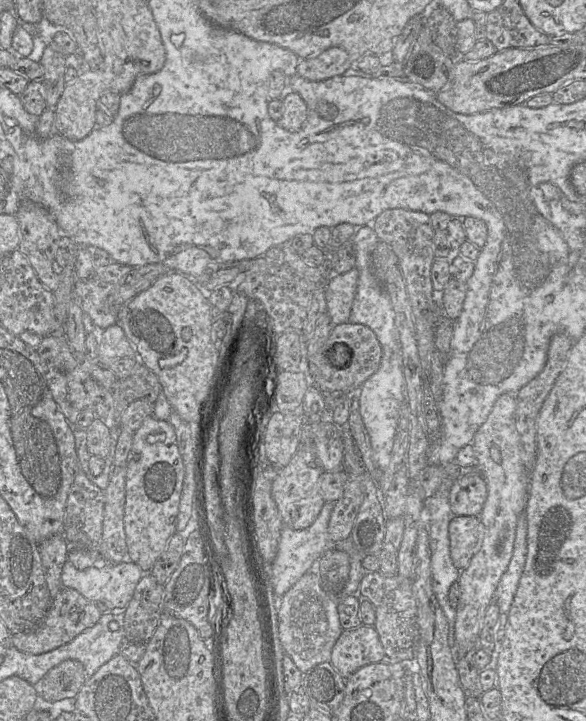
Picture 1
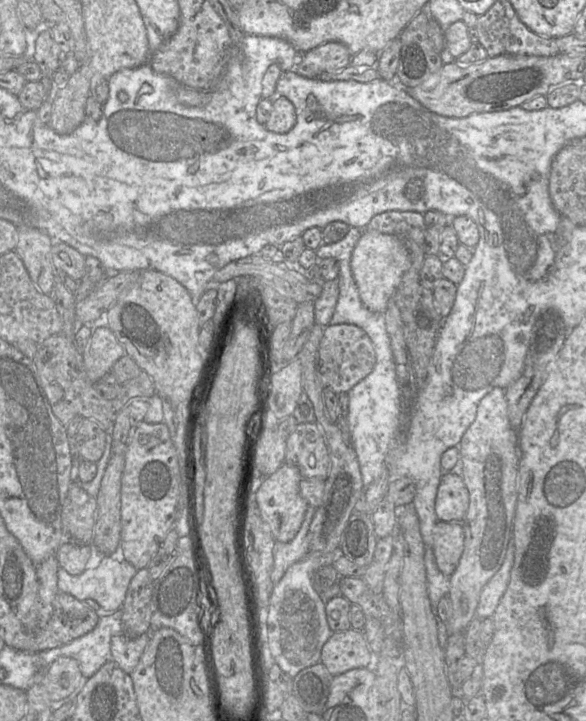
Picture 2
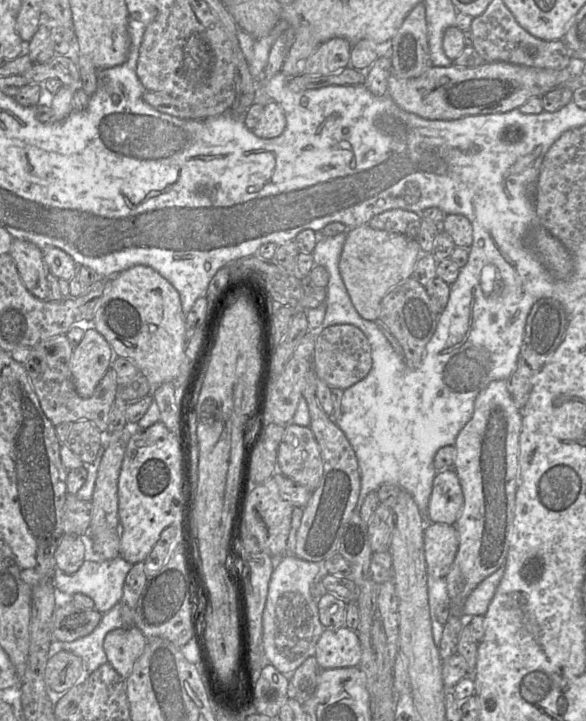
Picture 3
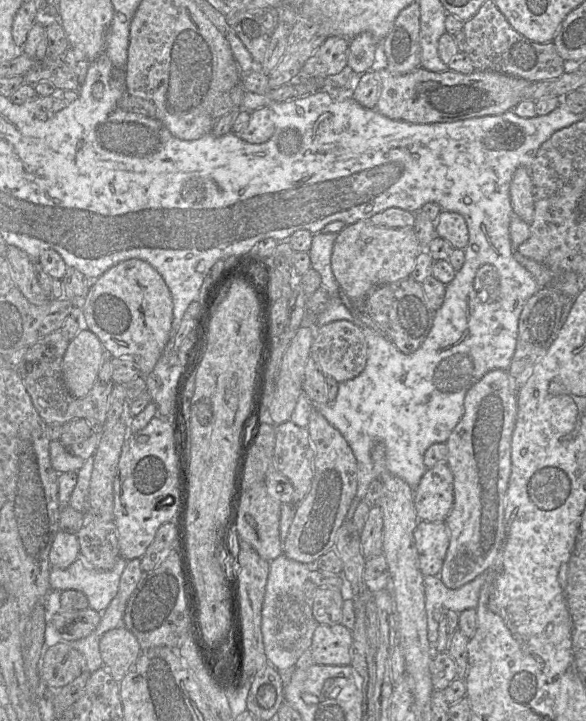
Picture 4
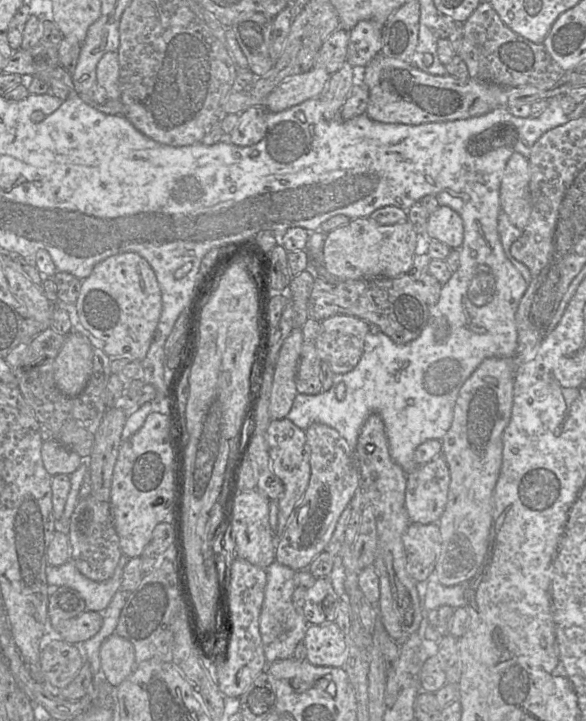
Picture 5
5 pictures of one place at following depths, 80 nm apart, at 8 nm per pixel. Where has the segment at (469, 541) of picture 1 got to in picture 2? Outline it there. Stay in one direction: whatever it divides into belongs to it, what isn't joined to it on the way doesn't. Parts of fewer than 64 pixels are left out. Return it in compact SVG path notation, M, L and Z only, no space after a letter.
M438 521L433 530L431 548L439 570L450 576L455 571L464 550L462 522Z

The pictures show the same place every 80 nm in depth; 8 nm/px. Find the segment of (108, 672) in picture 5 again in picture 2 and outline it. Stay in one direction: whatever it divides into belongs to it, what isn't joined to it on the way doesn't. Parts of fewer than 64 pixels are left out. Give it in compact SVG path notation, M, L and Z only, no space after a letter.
M146 633L136 638L129 638L124 634L115 635L110 641L110 661L114 661L124 672L131 674L148 642L149 635Z

